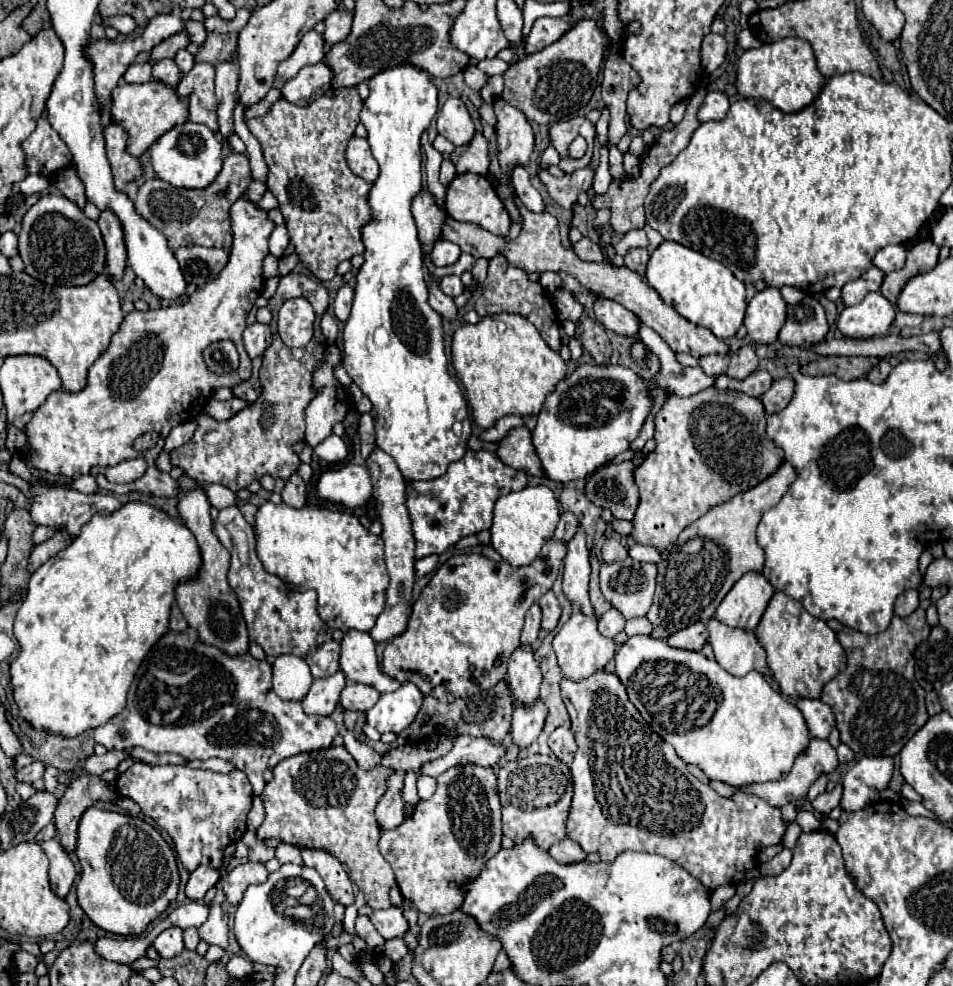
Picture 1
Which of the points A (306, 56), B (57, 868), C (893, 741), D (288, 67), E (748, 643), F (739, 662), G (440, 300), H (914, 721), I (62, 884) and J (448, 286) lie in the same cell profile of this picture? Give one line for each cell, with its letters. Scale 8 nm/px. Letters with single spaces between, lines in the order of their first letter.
A D
B I
C H
E F
G
J

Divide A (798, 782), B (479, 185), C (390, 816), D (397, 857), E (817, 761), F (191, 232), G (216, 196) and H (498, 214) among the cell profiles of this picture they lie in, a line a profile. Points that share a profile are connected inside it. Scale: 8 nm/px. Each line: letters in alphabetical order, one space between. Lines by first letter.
A E
B H
C
D
F G

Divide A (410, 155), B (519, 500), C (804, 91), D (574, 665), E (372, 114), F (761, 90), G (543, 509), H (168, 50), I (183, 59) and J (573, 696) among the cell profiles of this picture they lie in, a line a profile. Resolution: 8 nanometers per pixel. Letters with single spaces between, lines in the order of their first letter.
A E
B G
C F
D
H
I
J

